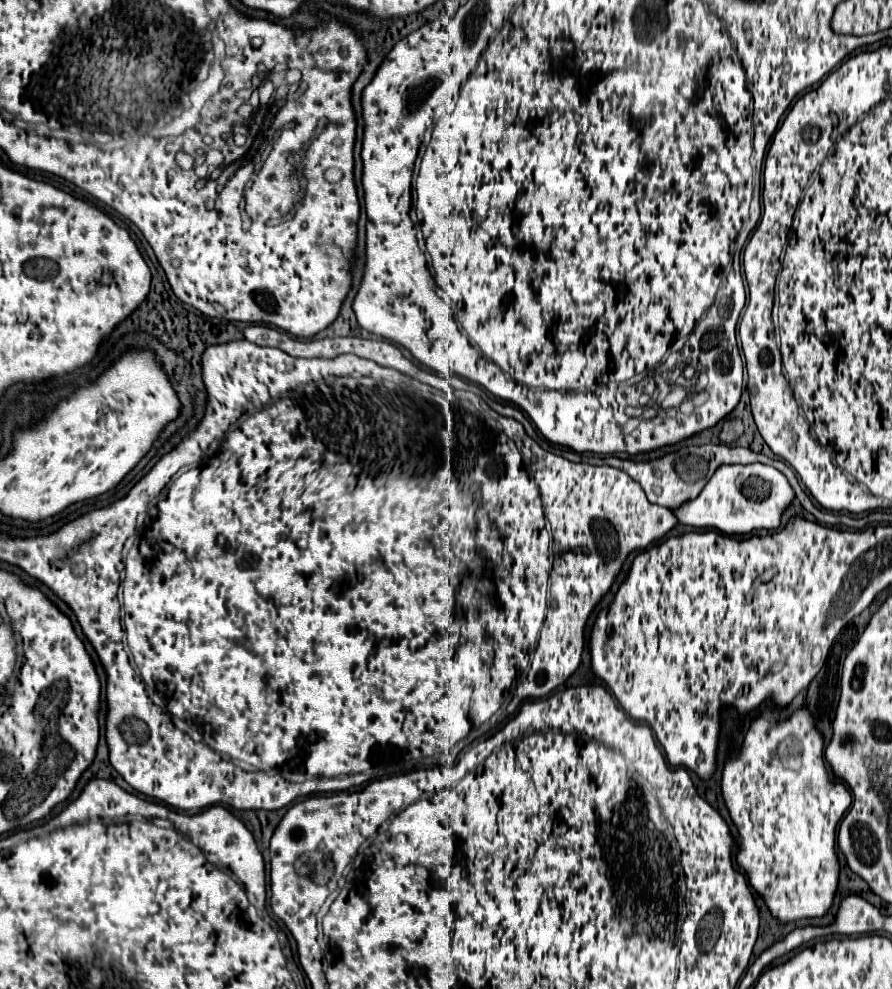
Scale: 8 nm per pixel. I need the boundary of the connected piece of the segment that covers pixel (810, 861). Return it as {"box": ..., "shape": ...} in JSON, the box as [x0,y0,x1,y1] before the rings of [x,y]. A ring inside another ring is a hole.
{"box":[722,709,852,923],"shape":[[[800,709],[786,721],[778,721],[768,713],[756,717],[744,733],[740,753],[728,757],[724,765],[722,795],[740,833],[740,851],[736,859],[740,867],[746,869],[750,885],[764,897],[770,913],[784,923],[804,917],[822,917],[830,909],[838,887],[840,869],[836,857],[836,825],[850,807],[852,797],[844,783],[836,783],[828,777],[822,757],[822,737],[816,733],[816,729],[812,729],[812,717],[808,717],[808,711]],[[788,737],[802,743],[802,765],[798,771],[784,767],[778,757],[778,747]]]}

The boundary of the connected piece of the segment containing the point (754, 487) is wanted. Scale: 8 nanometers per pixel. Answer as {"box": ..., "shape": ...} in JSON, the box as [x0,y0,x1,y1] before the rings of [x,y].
{"box":[672,463,794,535],"shape":[[[764,463],[720,465],[716,469],[716,473],[712,475],[712,479],[706,483],[706,487],[700,491],[700,495],[696,499],[684,501],[684,505],[680,505],[678,509],[672,509],[672,513],[676,515],[678,523],[682,523],[682,525],[712,527],[712,529],[718,529],[722,533],[736,535],[736,533],[752,533],[752,531],[758,531],[758,529],[778,529],[780,527],[782,511],[790,505],[792,499],[794,499],[794,491],[792,491],[790,483],[774,467],[768,467]]]}

